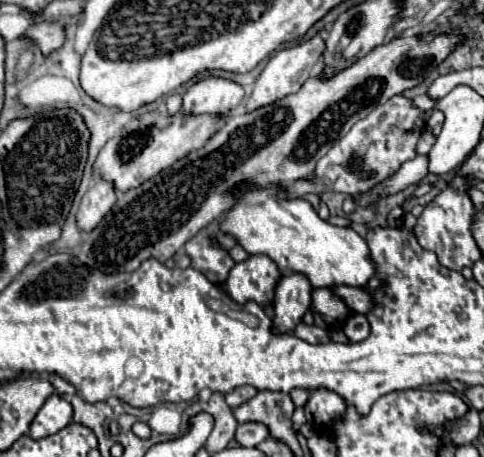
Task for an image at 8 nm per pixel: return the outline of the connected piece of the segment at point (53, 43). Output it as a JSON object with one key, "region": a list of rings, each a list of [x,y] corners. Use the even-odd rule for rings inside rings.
{"region":[[[46,21],[30,25],[26,35],[36,41],[36,45],[40,47],[40,51],[44,55],[48,55],[50,51],[56,51],[64,43],[64,27],[52,25],[52,23],[46,23]]]}

